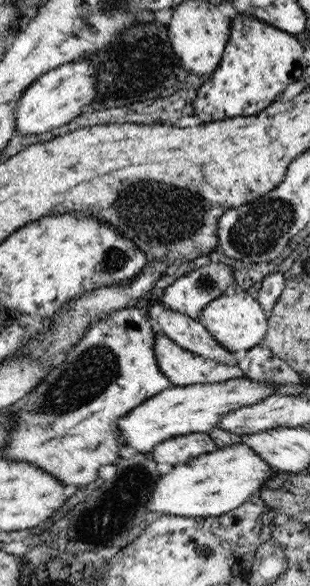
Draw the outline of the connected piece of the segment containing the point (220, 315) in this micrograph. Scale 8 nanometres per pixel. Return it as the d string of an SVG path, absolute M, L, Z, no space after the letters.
M246 290L233 295L221 295L211 300L201 313L200 319L209 333L217 340L223 349L237 353L249 351L261 343L268 328L268 317L259 302L251 297Z

